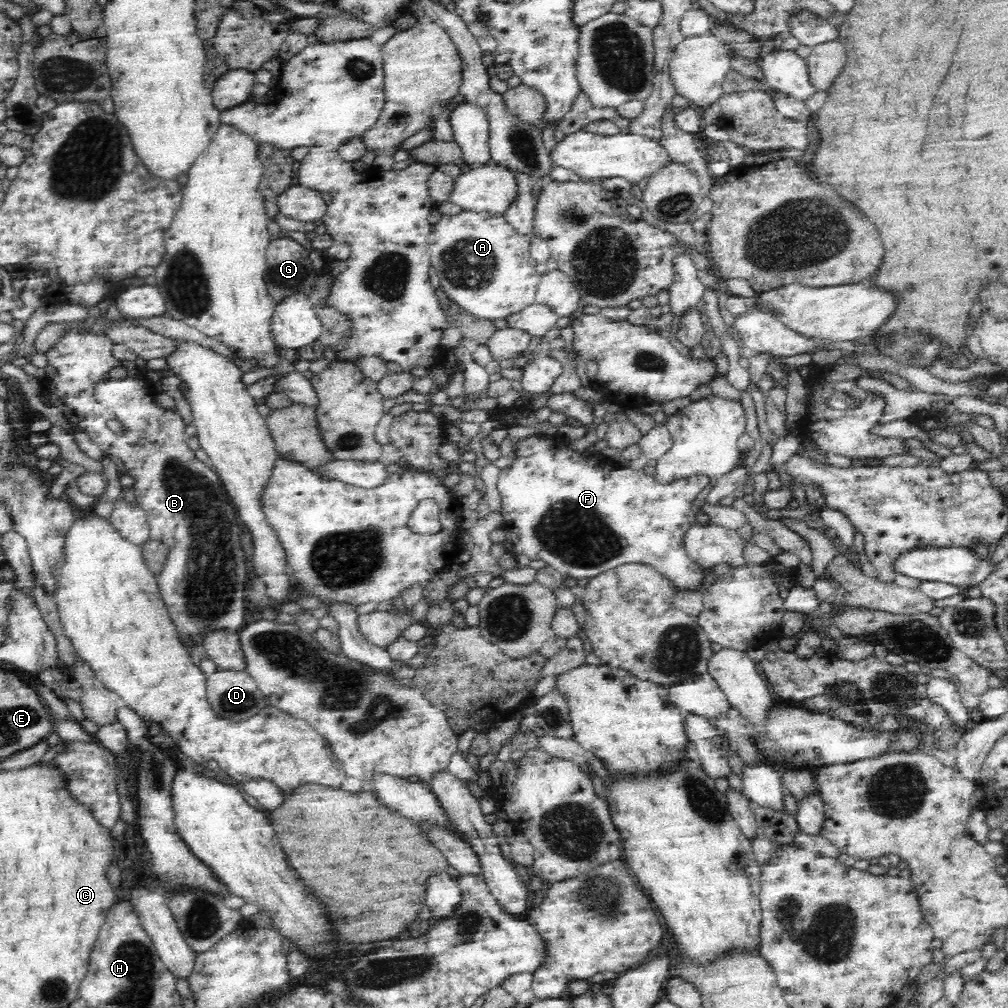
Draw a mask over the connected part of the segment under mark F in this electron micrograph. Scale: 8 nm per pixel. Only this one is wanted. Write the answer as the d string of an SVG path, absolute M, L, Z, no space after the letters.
M536 434L528 436L527 438L516 441L515 455L512 464L502 469L497 482L497 489L501 496L501 514L504 516L505 524L502 528L505 532L504 546L507 552L516 553L517 555L525 554L530 560L542 560L548 566L555 568L562 573L565 578L578 578L585 582L607 570L612 570L618 565L624 564L641 564L652 566L658 574L661 574L672 583L672 586L677 591L701 591L702 584L704 584L704 570L699 564L696 564L686 552L683 541L685 530L689 526L696 523L696 512L693 509L693 502L696 496L706 488L709 484L709 478L704 475L694 475L688 478L679 478L674 482L662 484L658 482L653 475L644 473L644 469L633 470L630 467L615 466L608 469L608 458L601 454L585 454L568 450L566 444L558 444L554 442L554 436L546 437L545 435Z

